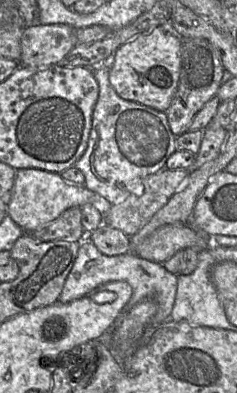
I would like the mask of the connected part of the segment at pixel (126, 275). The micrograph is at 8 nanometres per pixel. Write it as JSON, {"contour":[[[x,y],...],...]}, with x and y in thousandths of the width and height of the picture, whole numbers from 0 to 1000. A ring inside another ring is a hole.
{"contour":[[[359,601],[338,616],[325,656],[278,707],[245,766],[266,774],[304,768],[371,751],[418,728],[481,715],[527,715],[557,730],[557,756],[527,784],[532,789],[612,761],[641,758],[667,776],[646,827],[717,812],[747,746],[751,700],[705,690],[688,672],[603,659],[561,641],[447,651],[414,636],[371,601]]]}

